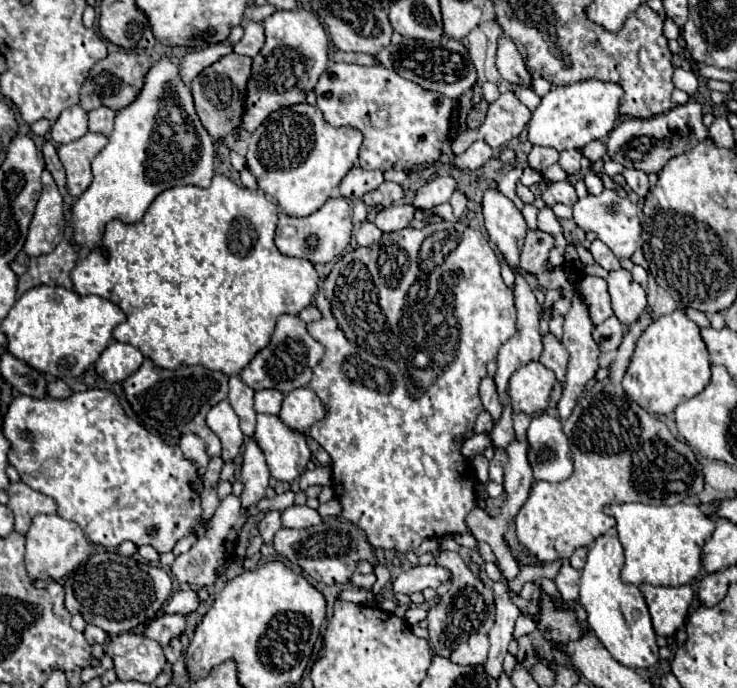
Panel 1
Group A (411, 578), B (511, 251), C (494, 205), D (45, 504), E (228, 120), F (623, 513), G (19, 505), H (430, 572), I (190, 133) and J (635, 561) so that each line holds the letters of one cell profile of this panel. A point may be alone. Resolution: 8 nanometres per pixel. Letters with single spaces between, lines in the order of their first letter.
A H
B C
D G
E
F J
I

